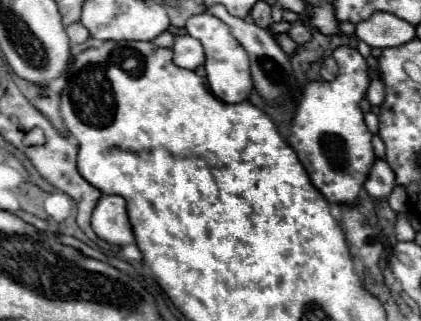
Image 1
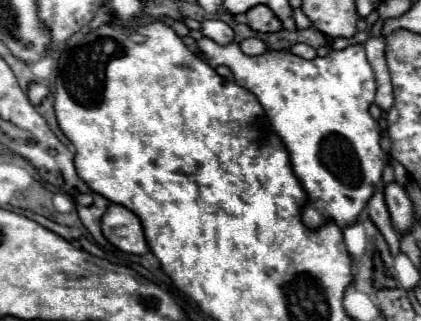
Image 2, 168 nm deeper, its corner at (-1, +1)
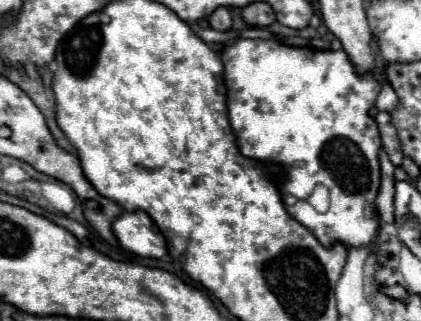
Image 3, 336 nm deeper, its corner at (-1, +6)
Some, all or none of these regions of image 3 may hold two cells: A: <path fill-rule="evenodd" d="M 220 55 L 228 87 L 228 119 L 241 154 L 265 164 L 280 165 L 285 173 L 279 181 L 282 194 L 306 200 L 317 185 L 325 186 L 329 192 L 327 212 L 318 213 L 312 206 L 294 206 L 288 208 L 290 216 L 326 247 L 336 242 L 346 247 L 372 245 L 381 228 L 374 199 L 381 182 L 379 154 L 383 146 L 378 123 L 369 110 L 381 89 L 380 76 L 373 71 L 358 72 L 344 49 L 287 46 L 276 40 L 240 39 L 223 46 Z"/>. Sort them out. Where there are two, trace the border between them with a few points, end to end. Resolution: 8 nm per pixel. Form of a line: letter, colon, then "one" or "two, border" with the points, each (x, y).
A: one

